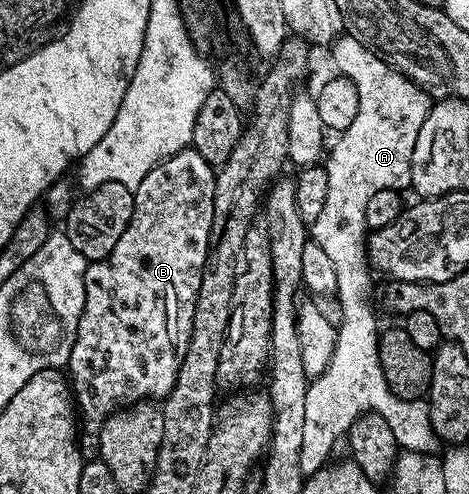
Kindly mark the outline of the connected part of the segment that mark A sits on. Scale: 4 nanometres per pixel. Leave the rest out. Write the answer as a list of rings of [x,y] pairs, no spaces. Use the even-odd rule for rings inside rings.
[[[340,36],[330,47],[329,53],[335,61],[340,75],[349,80],[357,88],[357,96],[361,96],[361,104],[357,107],[357,116],[349,128],[345,128],[338,135],[339,142],[328,151],[325,158],[324,170],[327,173],[328,195],[321,215],[310,227],[309,234],[325,251],[325,256],[333,259],[333,269],[337,272],[337,299],[339,310],[343,313],[343,323],[337,326],[337,340],[333,348],[333,356],[325,368],[325,372],[314,375],[310,379],[305,392],[305,421],[303,439],[301,439],[301,472],[304,476],[316,474],[332,459],[331,449],[340,445],[341,439],[351,429],[361,414],[372,413],[385,416],[389,428],[393,428],[393,436],[397,436],[400,451],[421,452],[422,454],[438,455],[441,443],[437,432],[433,432],[431,419],[431,403],[423,398],[405,400],[397,396],[389,388],[383,375],[381,360],[379,359],[379,335],[381,325],[371,311],[371,302],[367,297],[371,294],[372,267],[366,250],[368,235],[365,220],[365,204],[369,204],[369,196],[373,192],[382,190],[406,191],[411,185],[411,161],[413,160],[413,144],[417,144],[417,136],[421,133],[421,124],[425,124],[425,116],[433,105],[428,91],[422,89],[416,82],[410,82],[404,74],[384,62],[379,55],[373,53],[368,46],[362,46],[356,38]]]

